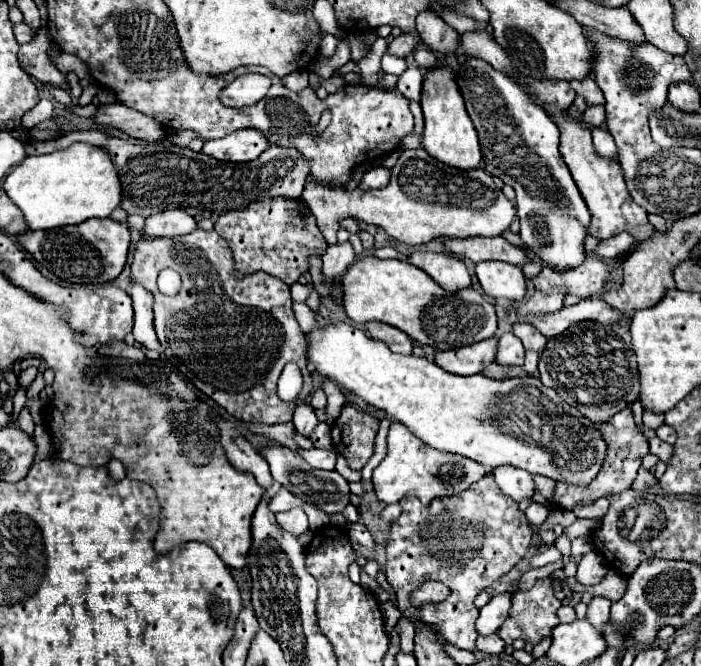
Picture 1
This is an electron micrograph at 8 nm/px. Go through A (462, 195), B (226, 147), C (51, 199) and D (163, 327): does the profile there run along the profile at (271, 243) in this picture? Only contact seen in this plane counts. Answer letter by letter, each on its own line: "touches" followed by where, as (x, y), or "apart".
A: touches (315, 220)
B: apart
C: apart
D: touches (248, 274)

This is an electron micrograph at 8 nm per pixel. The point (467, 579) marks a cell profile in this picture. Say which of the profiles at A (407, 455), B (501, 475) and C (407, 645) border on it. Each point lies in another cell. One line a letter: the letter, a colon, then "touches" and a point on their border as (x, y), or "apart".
A: touches (445, 495)
B: touches (501, 489)
C: touches (408, 617)

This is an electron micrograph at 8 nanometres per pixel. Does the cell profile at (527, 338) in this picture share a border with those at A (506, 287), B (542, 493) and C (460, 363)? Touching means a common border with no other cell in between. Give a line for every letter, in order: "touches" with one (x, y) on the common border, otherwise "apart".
A: apart
B: apart
C: apart

